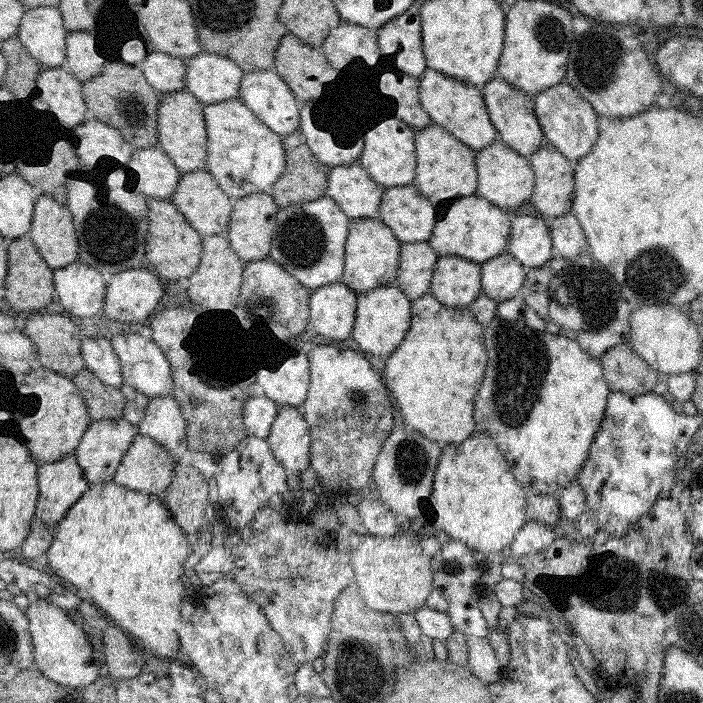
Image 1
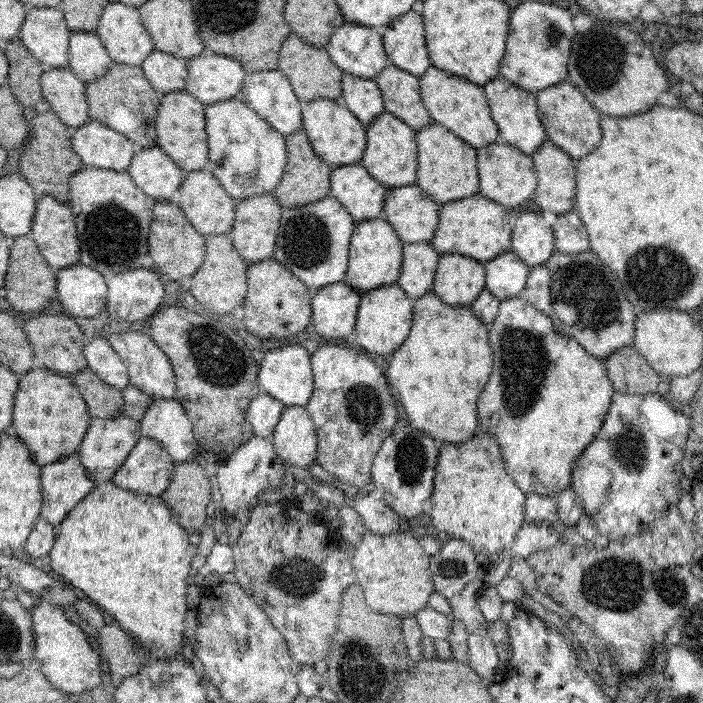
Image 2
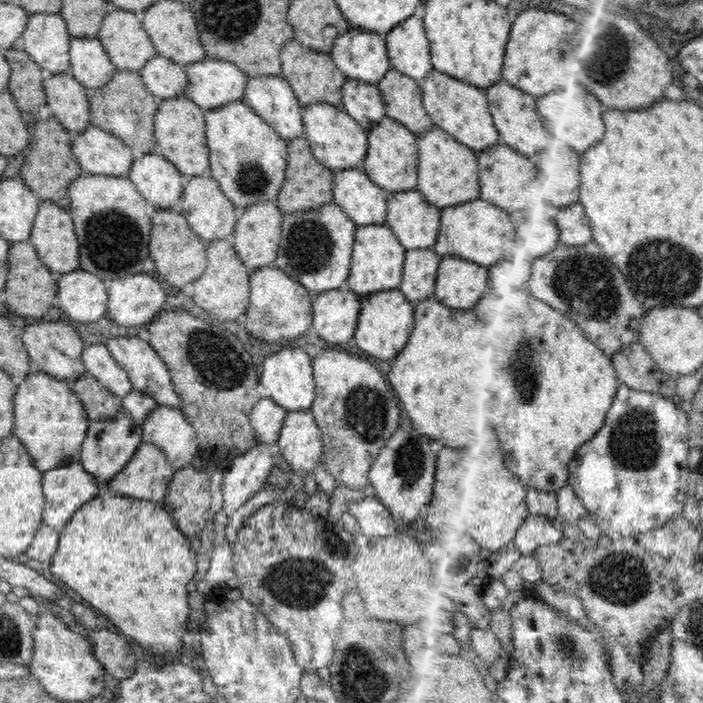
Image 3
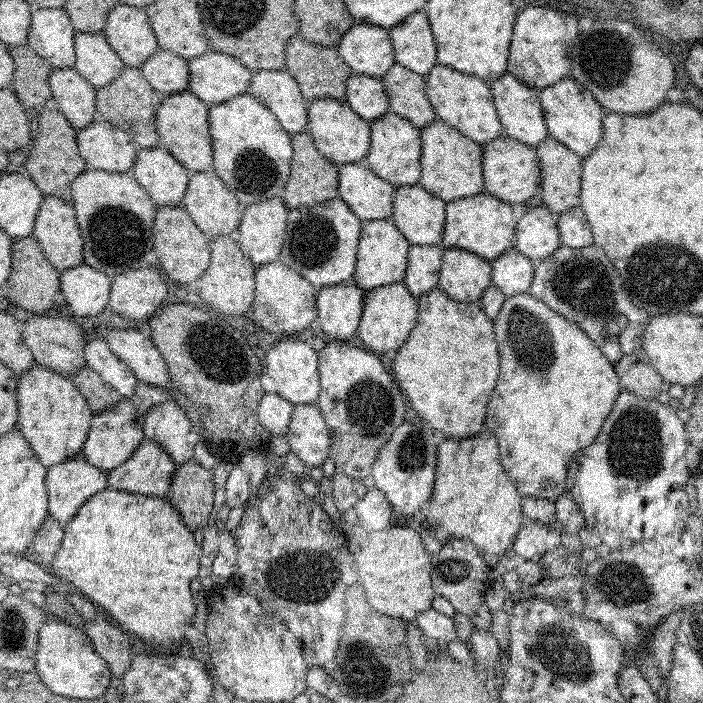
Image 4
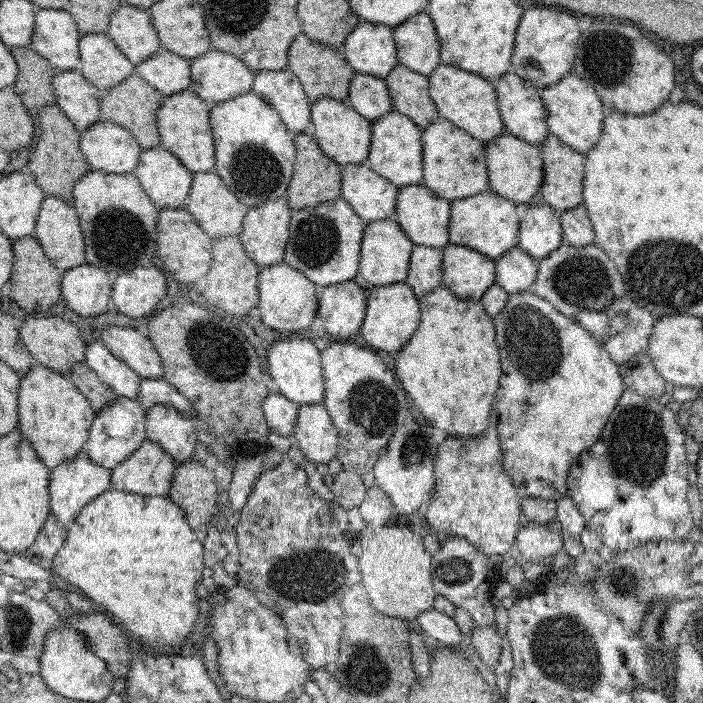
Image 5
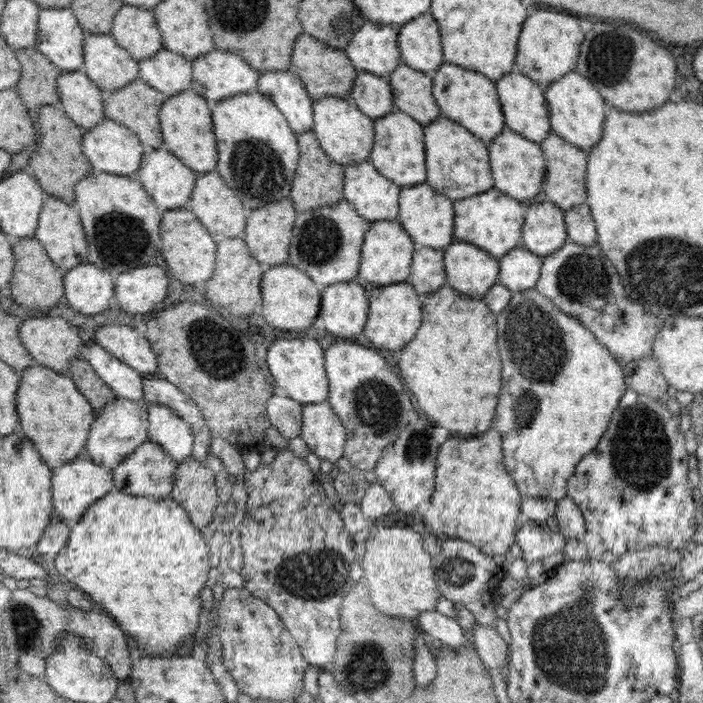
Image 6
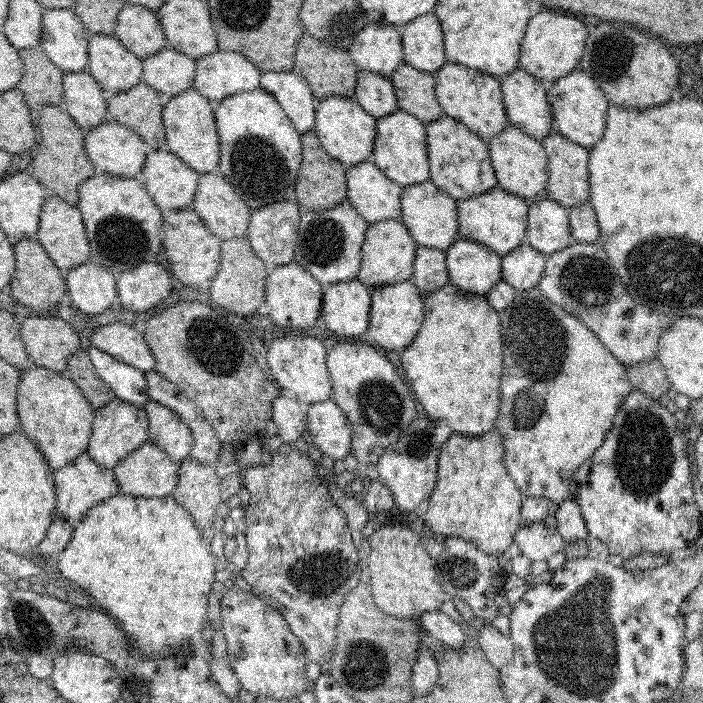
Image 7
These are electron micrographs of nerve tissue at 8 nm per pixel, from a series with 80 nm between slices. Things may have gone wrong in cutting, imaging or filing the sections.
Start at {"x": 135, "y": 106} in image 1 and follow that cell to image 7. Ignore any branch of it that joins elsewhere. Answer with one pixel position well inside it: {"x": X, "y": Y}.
{"x": 141, "y": 108}

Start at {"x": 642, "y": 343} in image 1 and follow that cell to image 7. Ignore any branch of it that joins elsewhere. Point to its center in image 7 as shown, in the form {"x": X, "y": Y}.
{"x": 697, "y": 364}

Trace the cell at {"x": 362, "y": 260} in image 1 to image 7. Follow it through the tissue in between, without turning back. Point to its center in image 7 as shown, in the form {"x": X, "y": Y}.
{"x": 390, "y": 254}

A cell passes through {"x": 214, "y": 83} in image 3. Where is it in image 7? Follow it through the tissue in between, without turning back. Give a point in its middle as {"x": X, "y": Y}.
{"x": 218, "y": 76}

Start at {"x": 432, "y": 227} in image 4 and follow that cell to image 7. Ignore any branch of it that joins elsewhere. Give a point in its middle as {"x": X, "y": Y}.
{"x": 432, "y": 214}

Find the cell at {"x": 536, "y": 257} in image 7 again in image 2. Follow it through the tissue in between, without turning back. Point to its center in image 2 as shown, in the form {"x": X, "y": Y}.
{"x": 508, "y": 276}

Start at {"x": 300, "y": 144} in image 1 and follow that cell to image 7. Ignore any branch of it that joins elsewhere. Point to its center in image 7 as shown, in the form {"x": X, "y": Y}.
{"x": 324, "y": 184}

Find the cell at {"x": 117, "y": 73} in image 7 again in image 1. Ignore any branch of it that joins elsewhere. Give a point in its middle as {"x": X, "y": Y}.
{"x": 86, "y": 57}

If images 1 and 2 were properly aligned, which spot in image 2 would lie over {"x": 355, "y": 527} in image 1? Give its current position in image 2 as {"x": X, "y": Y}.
{"x": 355, "y": 527}

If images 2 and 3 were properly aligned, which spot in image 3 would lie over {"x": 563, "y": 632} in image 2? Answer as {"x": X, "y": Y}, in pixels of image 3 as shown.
{"x": 564, "y": 627}

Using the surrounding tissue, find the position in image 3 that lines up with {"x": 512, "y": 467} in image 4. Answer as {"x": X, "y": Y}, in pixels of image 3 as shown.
{"x": 513, "y": 462}

